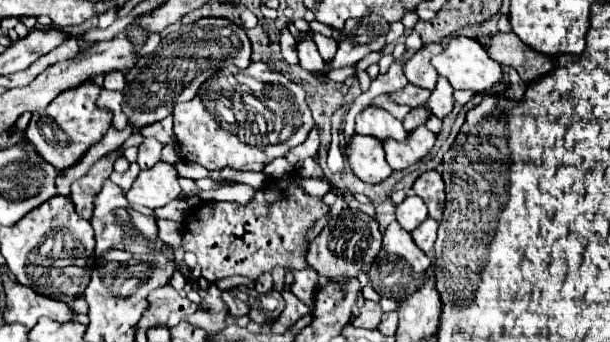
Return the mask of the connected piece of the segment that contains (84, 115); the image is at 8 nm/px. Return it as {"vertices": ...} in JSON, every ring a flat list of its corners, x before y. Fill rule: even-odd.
{"vertices":[[95,83,81,85,77,89,67,89,67,93,61,93,61,97,55,97,45,111,33,113,31,123,27,127,27,139,35,145,41,157,47,163,51,163,55,169,65,171,73,167,77,161,81,161,81,157,87,153,91,145,103,139,103,135,111,127,111,113,101,111,95,105,99,91,101,89]]}

